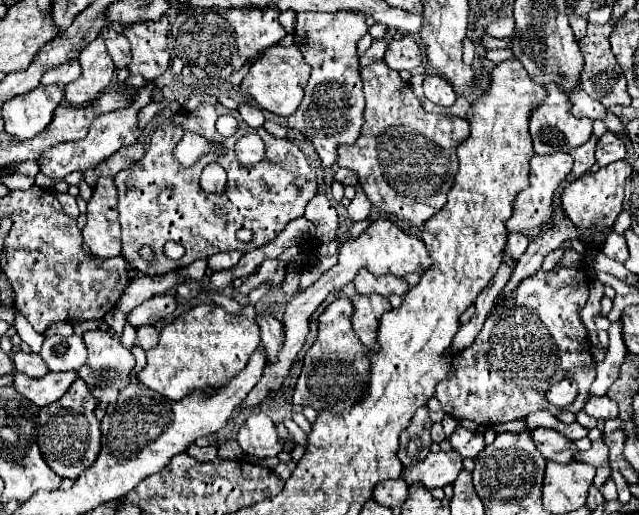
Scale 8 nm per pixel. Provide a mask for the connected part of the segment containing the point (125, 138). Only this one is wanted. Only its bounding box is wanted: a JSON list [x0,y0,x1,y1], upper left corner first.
[37,83,155,179]

